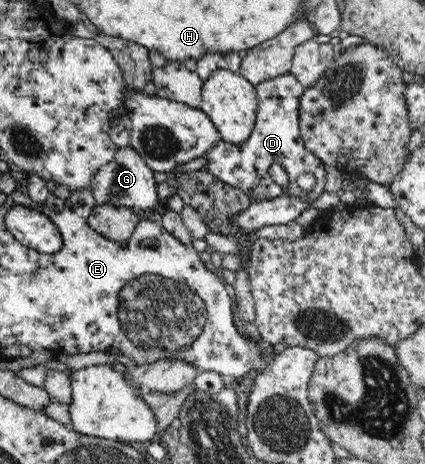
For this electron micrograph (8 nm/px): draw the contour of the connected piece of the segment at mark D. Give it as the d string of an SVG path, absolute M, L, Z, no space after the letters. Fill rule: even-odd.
M290 72L284 76L262 80L255 89L259 102L256 123L248 140L242 144L220 141L214 145L204 156L205 170L220 181L234 188L240 188L246 195L250 195L253 203L273 200L283 195L302 199L302 201L315 201L326 192L327 173L323 161L305 147L298 126L300 99L306 88ZM273 164L280 164L288 173L290 180L286 188L278 186L268 173ZM309 172L316 177L314 190L310 193L302 191L297 185L297 178Z

